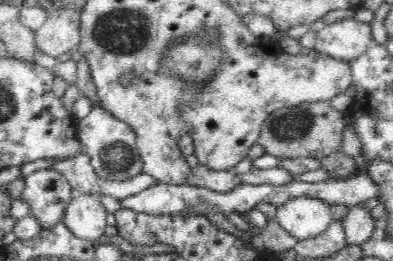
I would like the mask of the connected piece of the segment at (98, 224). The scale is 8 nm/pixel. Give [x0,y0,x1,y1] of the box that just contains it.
[62,194,106,243]

